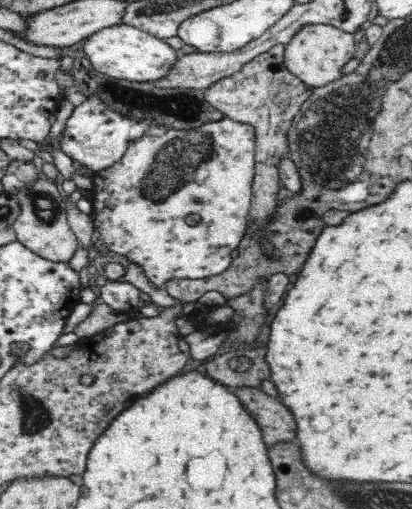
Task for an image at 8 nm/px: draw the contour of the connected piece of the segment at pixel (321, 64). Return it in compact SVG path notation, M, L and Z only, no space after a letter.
M304 24L292 36L284 48L283 66L288 72L310 88L320 88L340 80L340 68L350 60L357 57L355 48L355 34L342 32L338 28L326 24Z

